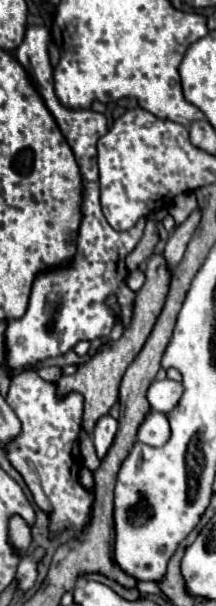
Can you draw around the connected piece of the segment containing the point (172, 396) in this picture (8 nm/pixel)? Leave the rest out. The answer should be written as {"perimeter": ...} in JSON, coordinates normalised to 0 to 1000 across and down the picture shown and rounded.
{"perimeter":[[[755,625],[755,629],[718,629],[690,639],[681,658],[690,658],[708,678],[782,682],[829,665],[838,652],[847,652],[847,632],[792,629],[792,625]]]}

